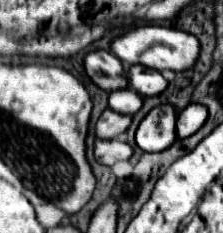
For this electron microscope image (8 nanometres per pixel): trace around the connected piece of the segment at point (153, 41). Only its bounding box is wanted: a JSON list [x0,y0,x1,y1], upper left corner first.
[111,26,201,72]

